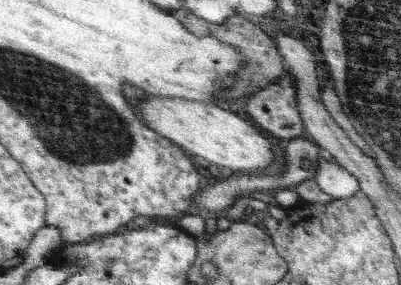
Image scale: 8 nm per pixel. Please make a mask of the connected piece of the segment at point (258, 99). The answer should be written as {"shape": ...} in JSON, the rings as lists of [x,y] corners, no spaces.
{"shape":[[[284,71],[274,84],[251,95],[245,109],[248,117],[272,137],[288,141],[299,137],[305,129],[296,85],[289,71]]]}

